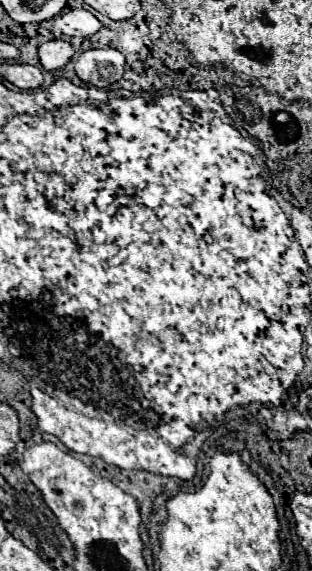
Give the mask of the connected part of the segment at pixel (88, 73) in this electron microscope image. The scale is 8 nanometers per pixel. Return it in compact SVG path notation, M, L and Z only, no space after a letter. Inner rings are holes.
M90 49L78 55L76 75L92 87L108 89L124 75L124 55L116 49Z

